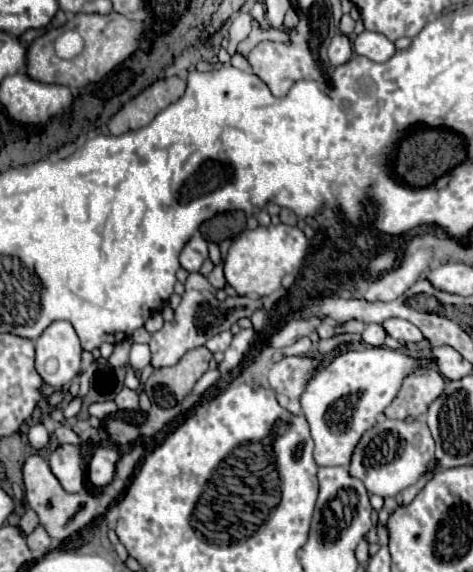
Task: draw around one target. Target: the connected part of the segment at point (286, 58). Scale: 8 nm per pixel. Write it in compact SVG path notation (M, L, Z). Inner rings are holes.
M301 17L299 25L295 29L287 31L291 37L291 43L275 43L275 41L261 41L257 47L251 49L249 63L253 67L253 73L259 75L269 87L273 95L285 95L297 81L301 79L319 79L321 71L317 61L313 59L309 51L309 19Z

